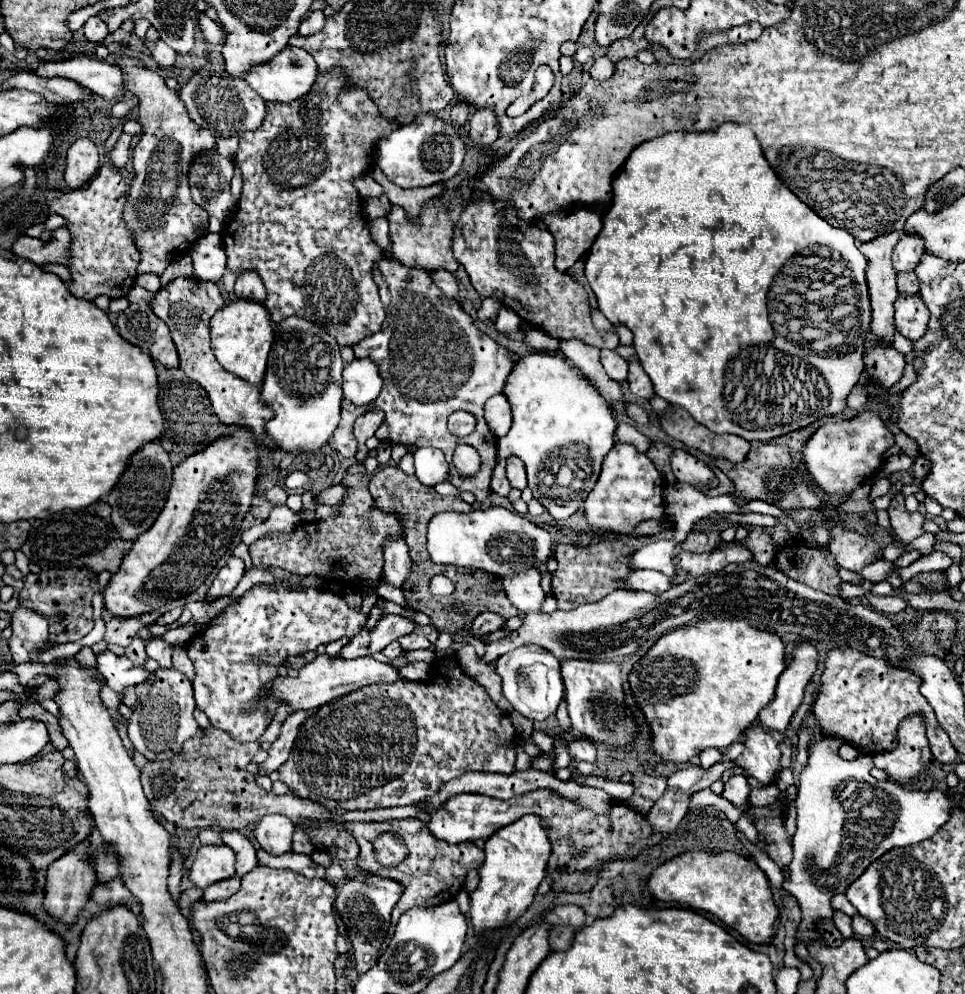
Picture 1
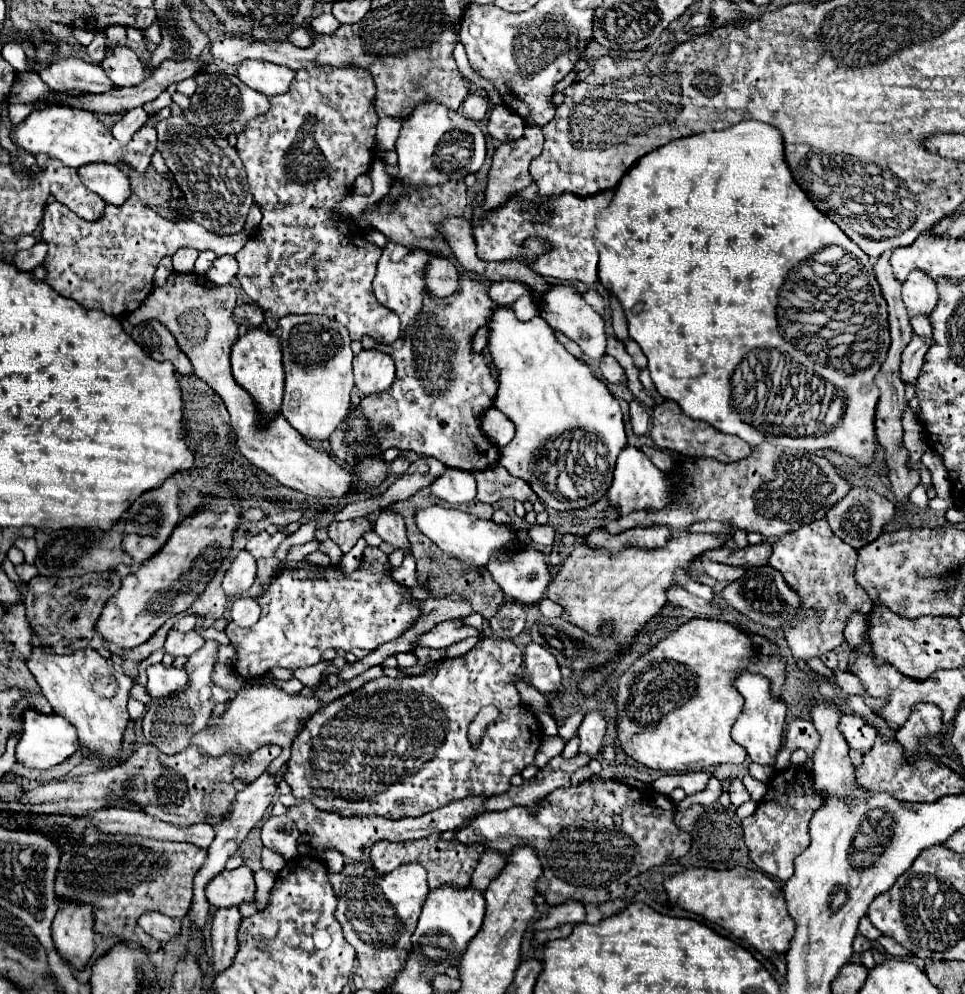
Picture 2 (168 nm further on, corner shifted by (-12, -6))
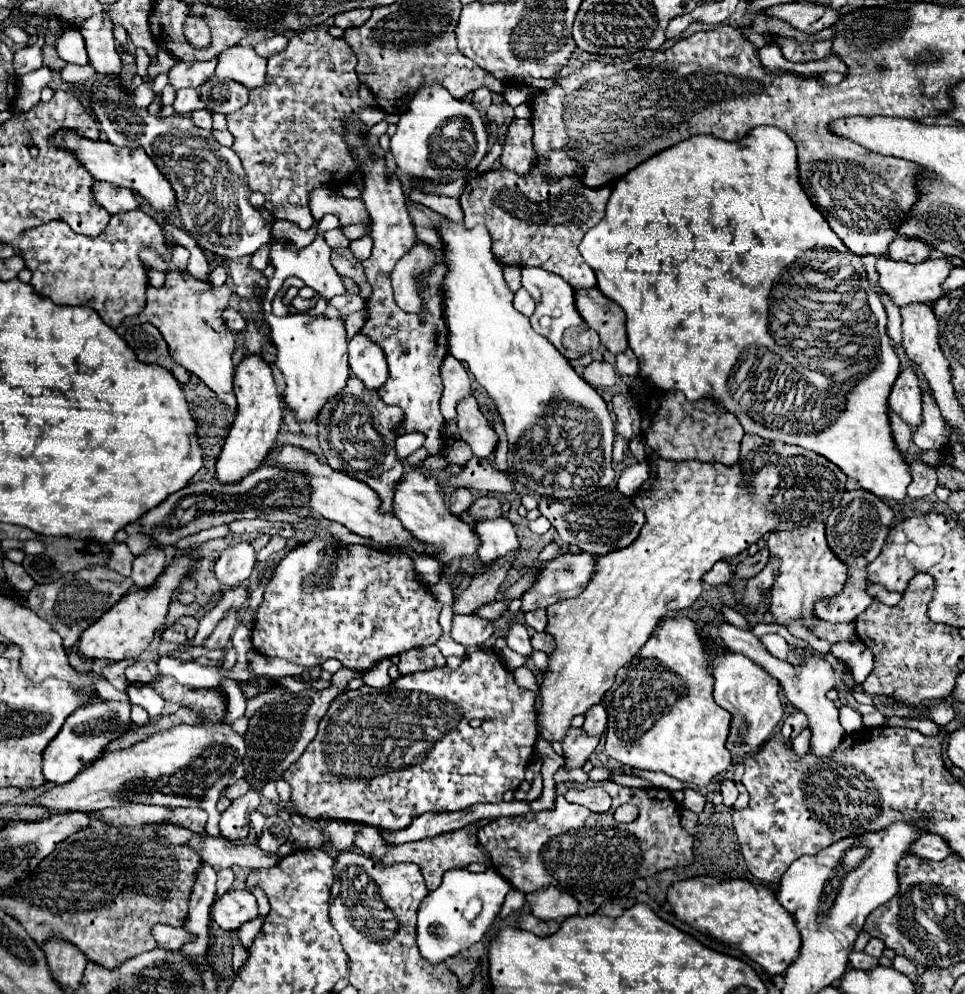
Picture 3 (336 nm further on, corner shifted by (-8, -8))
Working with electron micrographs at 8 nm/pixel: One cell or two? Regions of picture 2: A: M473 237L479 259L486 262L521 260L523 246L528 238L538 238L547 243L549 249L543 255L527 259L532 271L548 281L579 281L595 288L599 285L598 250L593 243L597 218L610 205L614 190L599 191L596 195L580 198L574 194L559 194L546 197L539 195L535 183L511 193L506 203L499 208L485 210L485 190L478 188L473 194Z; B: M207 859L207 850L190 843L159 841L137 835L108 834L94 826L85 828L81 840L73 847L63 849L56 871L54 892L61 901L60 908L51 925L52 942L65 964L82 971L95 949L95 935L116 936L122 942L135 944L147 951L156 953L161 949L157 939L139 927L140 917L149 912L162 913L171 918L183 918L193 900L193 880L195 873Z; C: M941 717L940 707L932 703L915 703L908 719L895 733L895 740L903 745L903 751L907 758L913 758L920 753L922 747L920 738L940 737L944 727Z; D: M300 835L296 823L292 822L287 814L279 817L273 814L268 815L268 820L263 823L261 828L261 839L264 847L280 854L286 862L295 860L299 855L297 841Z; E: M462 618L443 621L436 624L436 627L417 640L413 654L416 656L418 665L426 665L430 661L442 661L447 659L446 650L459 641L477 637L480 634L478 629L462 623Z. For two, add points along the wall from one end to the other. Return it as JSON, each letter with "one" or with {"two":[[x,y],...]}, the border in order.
{"A":"one","B":{"two":[[61,902],[69,901],[88,905],[92,910],[93,929],[97,933]]},"C":"one","D":"one","E":{"two":[[416,646],[420,645],[445,650]]}}

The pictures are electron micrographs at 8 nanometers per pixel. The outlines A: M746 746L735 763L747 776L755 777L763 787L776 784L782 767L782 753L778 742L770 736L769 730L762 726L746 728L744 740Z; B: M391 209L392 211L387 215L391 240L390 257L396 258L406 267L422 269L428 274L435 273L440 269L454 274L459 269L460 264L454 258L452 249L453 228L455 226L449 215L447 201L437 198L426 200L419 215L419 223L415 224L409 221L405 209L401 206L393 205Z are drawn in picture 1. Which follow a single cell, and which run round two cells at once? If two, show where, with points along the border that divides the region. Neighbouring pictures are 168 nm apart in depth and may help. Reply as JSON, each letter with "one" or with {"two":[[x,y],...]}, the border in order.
{"A":"one","B":"one"}

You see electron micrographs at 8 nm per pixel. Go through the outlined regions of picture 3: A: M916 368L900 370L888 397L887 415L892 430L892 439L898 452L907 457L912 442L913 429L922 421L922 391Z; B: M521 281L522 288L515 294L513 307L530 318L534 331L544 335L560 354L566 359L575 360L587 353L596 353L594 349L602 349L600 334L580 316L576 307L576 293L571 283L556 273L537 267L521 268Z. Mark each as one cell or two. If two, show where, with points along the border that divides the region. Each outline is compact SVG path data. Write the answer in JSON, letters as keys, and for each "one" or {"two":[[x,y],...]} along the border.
{"A":{"two":[[889,408],[901,418],[912,429]]},"B":{"two":[[522,288],[534,301],[534,310],[530,317]]}}

